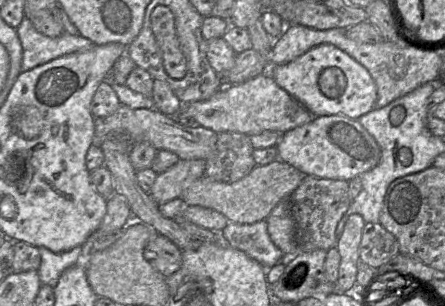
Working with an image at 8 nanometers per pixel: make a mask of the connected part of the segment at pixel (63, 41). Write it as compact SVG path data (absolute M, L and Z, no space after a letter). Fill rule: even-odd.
M26 16L16 31L23 49L21 72L71 53L86 51L95 45L81 35L73 36L65 31L58 37L45 36L36 31Z

